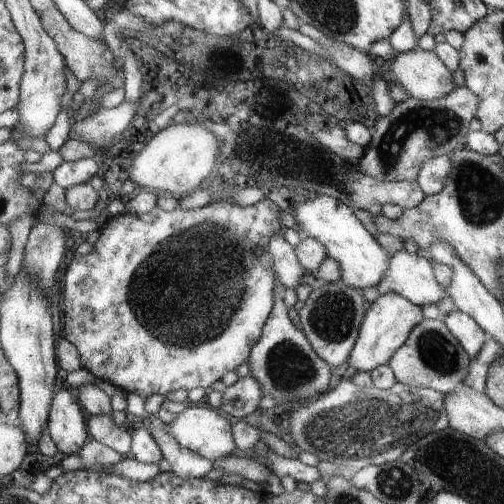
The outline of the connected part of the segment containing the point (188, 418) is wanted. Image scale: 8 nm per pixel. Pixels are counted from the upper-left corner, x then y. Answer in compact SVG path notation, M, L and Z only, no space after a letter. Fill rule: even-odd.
M202 402L191 404L181 413L178 413L175 420L167 424L167 428L169 428L171 436L181 442L183 448L188 448L203 458L217 463L233 455L233 450L236 447L233 423L233 421L227 420L225 416L221 416L215 407L207 406Z

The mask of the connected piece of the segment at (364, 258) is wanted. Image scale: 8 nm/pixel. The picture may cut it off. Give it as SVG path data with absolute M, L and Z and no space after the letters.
M316 195L307 198L294 209L295 222L307 230L309 237L317 238L317 242L325 244L329 257L341 262L345 284L361 289L376 286L381 284L381 280L385 280L385 272L389 272L391 254L377 242L377 238L365 228L365 224L355 216L349 206L341 204L336 198Z

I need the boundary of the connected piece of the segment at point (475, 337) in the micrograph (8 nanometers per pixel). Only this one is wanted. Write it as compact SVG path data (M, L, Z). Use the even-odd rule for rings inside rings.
M453 308L452 312L441 317L447 328L461 341L467 350L471 360L477 358L477 354L483 350L485 343L491 338L483 332L479 323L469 314Z

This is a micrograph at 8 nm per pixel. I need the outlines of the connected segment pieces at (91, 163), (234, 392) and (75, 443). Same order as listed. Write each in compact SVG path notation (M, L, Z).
M93 158L77 162L64 160L52 171L53 181L66 191L74 186L89 182L93 176L100 176L99 167Z
M250 374L239 378L238 381L227 387L221 394L221 410L235 418L245 419L252 413L259 415L261 400L265 398L263 386Z
M67 385L58 387L49 416L48 431L61 456L78 455L81 448L89 443L88 420L77 389Z

